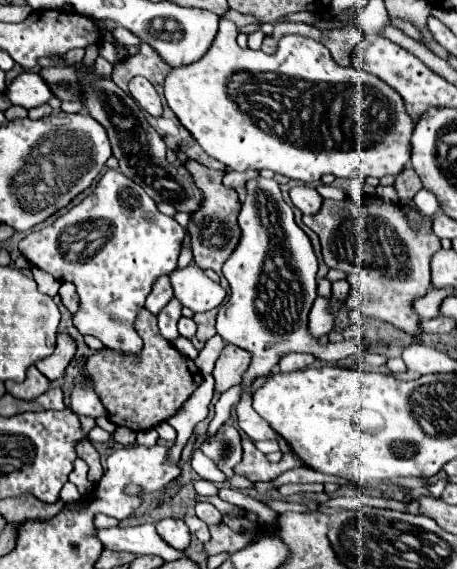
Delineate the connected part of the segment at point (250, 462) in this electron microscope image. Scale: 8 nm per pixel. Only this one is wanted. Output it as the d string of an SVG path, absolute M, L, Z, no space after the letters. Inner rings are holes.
M242 440L242 450L244 450L242 462L238 466L234 466L234 472L240 476L246 476L250 482L274 480L282 472L302 466L302 460L298 460L298 456L292 456L292 452L284 454L282 462L278 462L278 464L268 462L266 456L254 446L252 440Z

